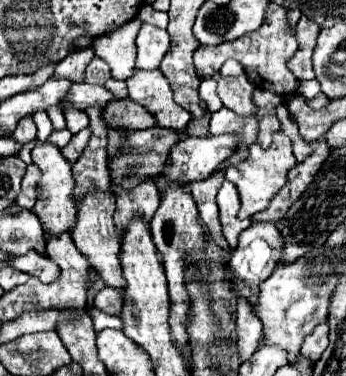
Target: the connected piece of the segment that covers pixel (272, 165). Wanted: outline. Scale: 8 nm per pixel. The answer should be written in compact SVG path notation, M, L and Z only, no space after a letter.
M279 133L273 137L273 143L269 149L261 149L257 143L251 145L251 151L249 151L249 157L235 165L235 167L229 167L225 171L225 179L227 181L233 181L235 187L239 189L239 197L241 197L241 211L239 211L239 217L241 219L249 219L251 215L267 209L271 197L275 197L275 193L287 183L287 173L289 169L295 167L295 157L293 157L293 151L291 151L291 141L287 135Z

